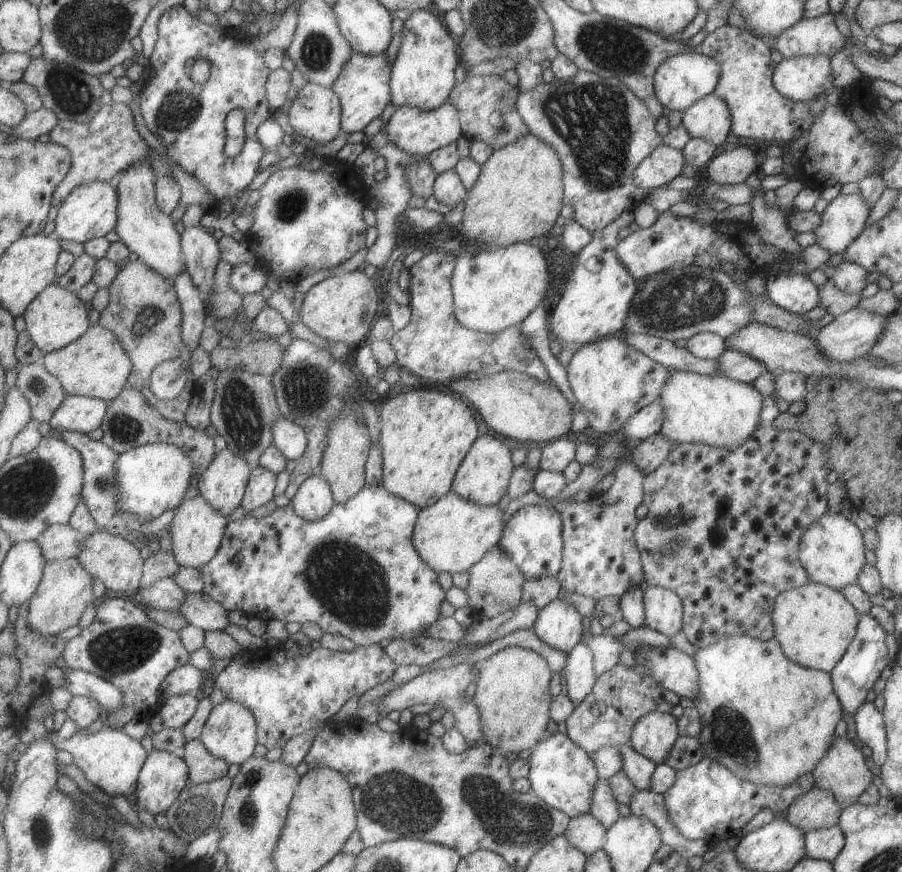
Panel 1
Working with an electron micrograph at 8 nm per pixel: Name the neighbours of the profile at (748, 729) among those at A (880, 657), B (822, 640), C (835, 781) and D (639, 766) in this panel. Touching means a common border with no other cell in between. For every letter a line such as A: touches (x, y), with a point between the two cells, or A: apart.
A: touches (834, 692)
B: touches (794, 662)
C: touches (823, 755)
D: apart

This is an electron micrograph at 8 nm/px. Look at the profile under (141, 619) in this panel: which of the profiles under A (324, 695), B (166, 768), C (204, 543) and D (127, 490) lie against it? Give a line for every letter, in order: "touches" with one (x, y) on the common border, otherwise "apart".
A: apart
B: apart
C: apart
D: apart

